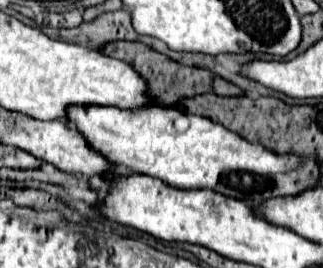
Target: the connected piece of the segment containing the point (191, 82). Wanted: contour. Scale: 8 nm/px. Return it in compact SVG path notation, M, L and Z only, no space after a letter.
M109 42L107 46L101 46L101 54L109 54L111 58L129 62L135 72L145 80L147 84L147 94L151 100L157 100L159 106L171 106L175 102L179 102L185 96L197 96L197 94L205 94L205 92L217 92L217 94L231 94L237 96L241 94L241 90L229 82L225 82L223 78L215 76L213 72L205 70L205 68L195 68L195 66L183 66L159 52L155 52L153 48L141 44L141 42Z

